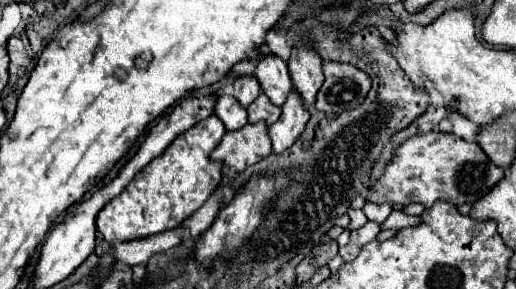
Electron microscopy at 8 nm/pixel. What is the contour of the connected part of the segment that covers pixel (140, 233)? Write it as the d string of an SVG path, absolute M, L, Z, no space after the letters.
M215 115L199 121L195 127L179 135L97 213L95 225L103 239L109 243L143 239L161 231L175 229L183 223L183 219L191 217L191 213L195 213L207 201L207 197L217 189L221 181L221 163L209 161L209 155L223 135L225 127L221 121L217 121Z

